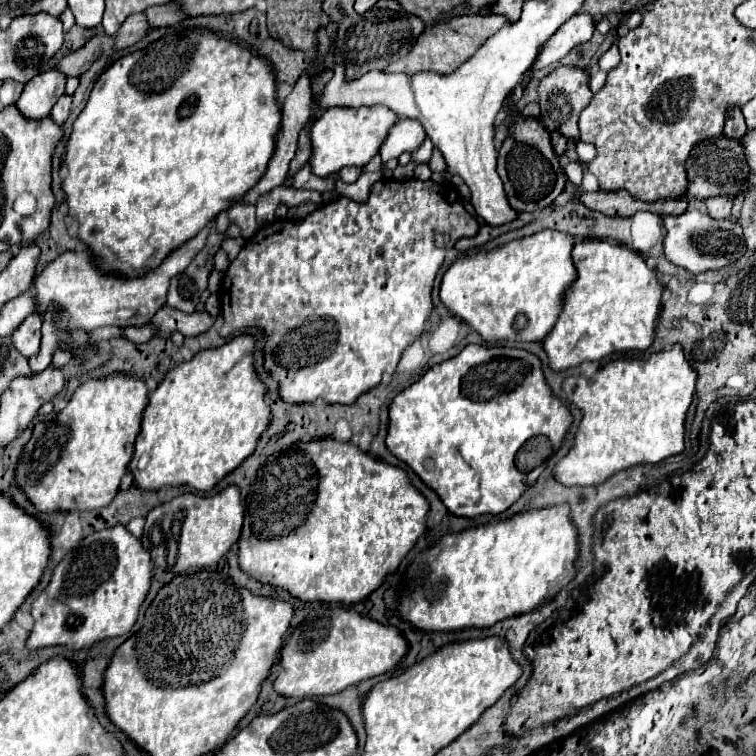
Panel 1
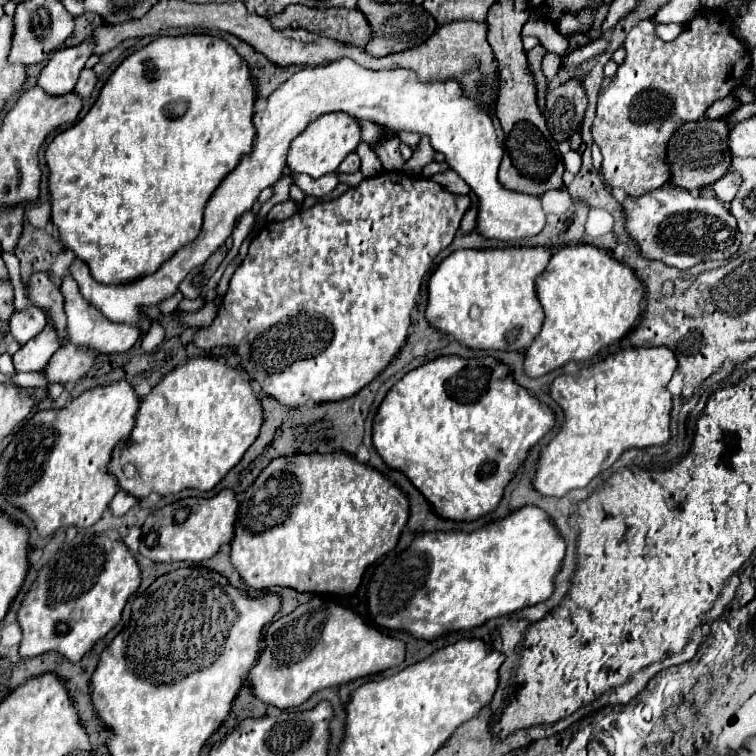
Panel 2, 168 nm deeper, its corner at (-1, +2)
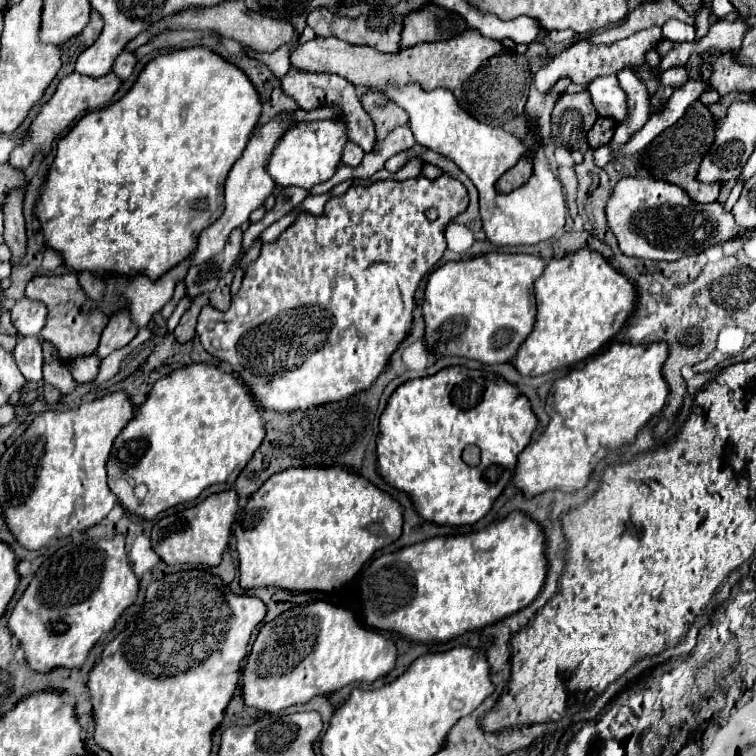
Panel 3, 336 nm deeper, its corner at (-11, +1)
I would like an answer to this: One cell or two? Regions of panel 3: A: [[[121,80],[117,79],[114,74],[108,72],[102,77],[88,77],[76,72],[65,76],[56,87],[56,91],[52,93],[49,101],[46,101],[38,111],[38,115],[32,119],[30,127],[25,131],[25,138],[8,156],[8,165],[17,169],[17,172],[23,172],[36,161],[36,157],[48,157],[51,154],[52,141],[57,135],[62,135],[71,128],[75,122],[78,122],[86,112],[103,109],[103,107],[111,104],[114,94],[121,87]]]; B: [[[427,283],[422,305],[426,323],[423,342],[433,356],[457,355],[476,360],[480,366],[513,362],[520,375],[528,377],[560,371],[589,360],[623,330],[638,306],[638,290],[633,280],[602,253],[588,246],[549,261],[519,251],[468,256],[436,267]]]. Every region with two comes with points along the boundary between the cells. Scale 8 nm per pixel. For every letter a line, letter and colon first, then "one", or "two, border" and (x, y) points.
A: one
B: two, border (548, 261), (533, 282), (535, 322), (513, 361)

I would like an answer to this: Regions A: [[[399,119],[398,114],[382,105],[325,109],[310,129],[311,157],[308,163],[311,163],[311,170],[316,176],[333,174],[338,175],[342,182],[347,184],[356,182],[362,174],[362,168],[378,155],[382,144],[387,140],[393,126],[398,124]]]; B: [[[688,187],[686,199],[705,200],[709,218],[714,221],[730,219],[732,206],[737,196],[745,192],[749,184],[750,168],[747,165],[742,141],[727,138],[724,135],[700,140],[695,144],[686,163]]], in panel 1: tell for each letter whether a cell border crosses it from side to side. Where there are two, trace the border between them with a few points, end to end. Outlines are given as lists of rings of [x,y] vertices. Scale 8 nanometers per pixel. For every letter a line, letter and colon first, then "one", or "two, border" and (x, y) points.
A: two, border (361, 168), (357, 165), (345, 166), (338, 174)
B: two, border (705, 200), (709, 197), (723, 195), (733, 201)

